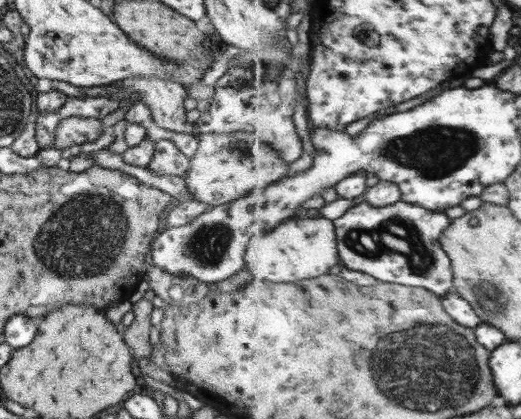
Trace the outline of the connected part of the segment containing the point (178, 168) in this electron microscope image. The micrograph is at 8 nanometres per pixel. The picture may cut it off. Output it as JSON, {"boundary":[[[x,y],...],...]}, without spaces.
{"boundary":[[[159,139],[154,142],[153,156],[146,164],[147,170],[154,174],[183,176],[189,168],[189,158],[183,155],[171,140]]]}

